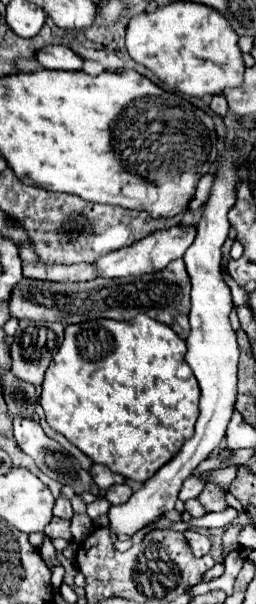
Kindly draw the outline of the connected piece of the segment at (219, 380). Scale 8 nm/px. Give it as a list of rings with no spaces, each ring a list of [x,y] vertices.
[[[230,150],[222,158],[222,170],[216,172],[216,182],[212,186],[210,198],[206,202],[206,210],[202,214],[202,220],[198,222],[198,234],[194,244],[188,248],[184,254],[186,270],[190,274],[192,282],[192,310],[190,310],[190,326],[192,332],[186,340],[188,352],[186,360],[200,382],[200,418],[196,422],[196,434],[184,442],[180,452],[156,472],[150,480],[142,484],[140,490],[134,492],[134,496],[128,500],[128,504],[118,504],[108,510],[108,530],[114,536],[134,536],[138,530],[144,530],[150,526],[156,518],[168,514],[174,510],[174,504],[178,500],[178,492],[182,488],[182,482],[194,472],[194,468],[206,460],[222,442],[226,428],[232,420],[234,414],[234,404],[236,404],[236,374],[238,374],[238,344],[236,344],[236,332],[232,330],[230,324],[230,312],[232,312],[232,296],[230,288],[226,286],[222,272],[220,272],[220,258],[222,258],[222,244],[228,238],[228,210],[234,206],[234,186],[238,182],[236,178],[236,162],[238,162],[238,152]]]

